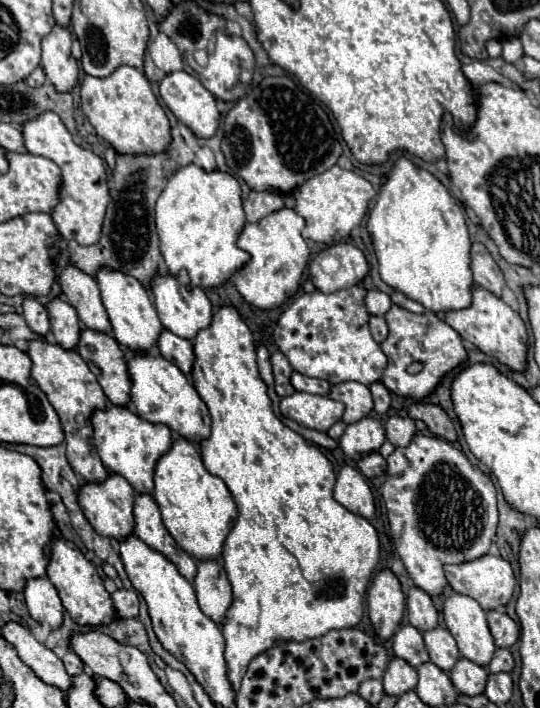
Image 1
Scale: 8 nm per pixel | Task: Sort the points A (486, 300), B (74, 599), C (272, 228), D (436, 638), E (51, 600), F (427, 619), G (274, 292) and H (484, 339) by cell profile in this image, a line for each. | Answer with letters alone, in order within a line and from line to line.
A H
B
C G
D
E
F

